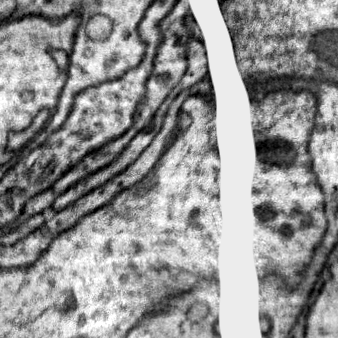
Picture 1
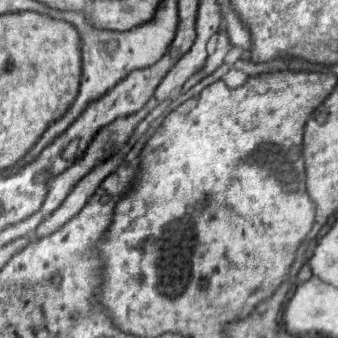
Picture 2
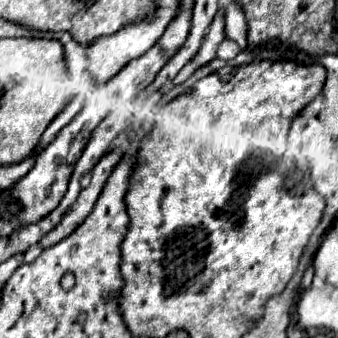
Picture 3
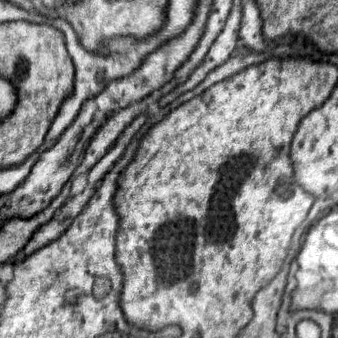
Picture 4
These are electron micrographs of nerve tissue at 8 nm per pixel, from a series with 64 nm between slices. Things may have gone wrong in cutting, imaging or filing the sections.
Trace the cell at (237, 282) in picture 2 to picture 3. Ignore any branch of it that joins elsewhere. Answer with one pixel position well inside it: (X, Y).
(227, 221)

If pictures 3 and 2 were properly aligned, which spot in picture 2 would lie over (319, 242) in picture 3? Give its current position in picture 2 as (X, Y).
(314, 242)

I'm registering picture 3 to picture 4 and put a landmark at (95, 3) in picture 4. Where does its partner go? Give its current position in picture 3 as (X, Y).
(96, 10)

